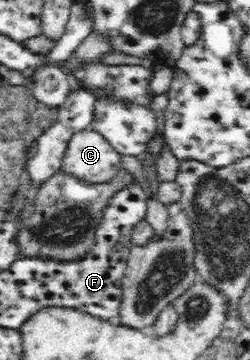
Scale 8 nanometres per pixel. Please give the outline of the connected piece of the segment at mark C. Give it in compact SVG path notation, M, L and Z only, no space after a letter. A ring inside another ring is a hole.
M93 129L74 134L64 156L64 172L90 183L108 182L121 169L123 156Z

